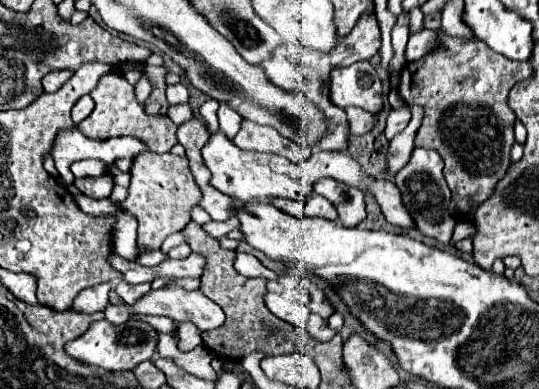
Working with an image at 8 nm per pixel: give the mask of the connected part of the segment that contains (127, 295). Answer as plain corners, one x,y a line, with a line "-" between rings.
119,283
117,285
117,293
119,293
119,297
127,303
127,305
133,305
133,303
137,303
147,291
151,289
151,283
141,283
141,285
129,285
129,283

